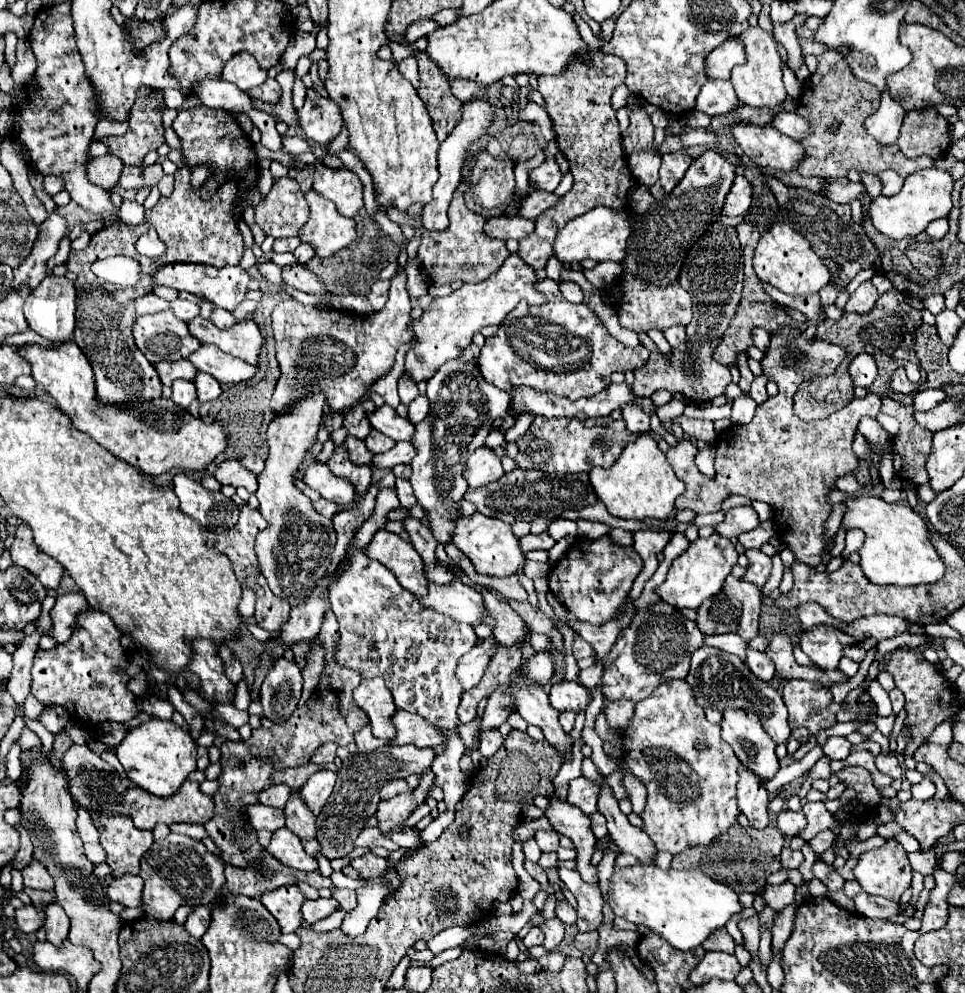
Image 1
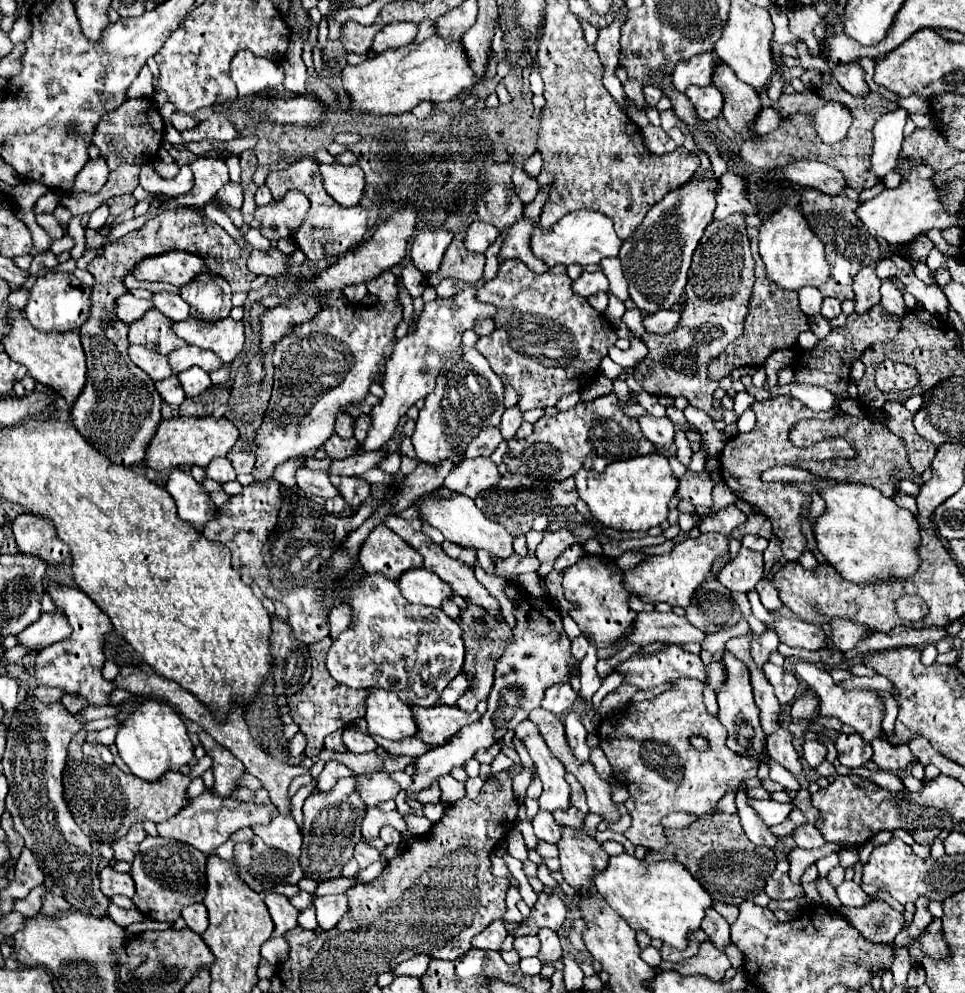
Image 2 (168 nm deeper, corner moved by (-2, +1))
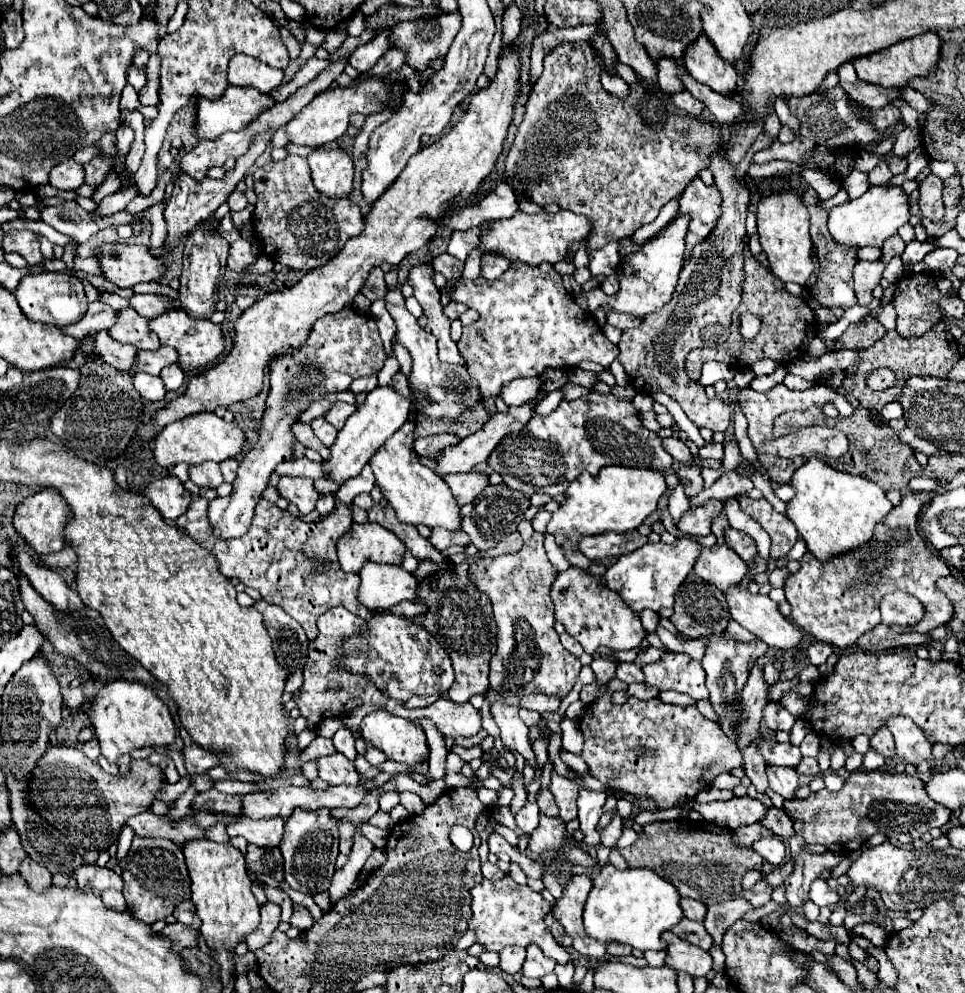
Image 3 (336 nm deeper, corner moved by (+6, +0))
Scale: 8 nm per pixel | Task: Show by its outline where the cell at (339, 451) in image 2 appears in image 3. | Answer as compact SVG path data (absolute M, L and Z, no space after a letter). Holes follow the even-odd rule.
M296 423L296 425L292 425L292 431L294 431L294 437L296 437L296 441L300 441L304 447L308 447L308 449L314 449L314 451L318 451L320 455L322 455L322 459L328 459L328 455L330 455L330 449L312 433L312 427L310 425L304 425L304 423Z

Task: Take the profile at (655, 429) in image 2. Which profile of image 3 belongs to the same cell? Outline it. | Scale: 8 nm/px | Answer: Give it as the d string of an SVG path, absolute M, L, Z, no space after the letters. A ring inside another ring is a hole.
M668 437L668 439L662 439L662 445L680 465L694 465L694 455L690 453L690 449L684 441L680 441L676 437Z

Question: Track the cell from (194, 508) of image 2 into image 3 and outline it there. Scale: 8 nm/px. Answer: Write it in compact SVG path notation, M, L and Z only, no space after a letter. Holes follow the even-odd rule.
M162 477L152 481L144 489L144 495L166 521L176 521L192 501L192 495L184 489L184 485L176 477Z

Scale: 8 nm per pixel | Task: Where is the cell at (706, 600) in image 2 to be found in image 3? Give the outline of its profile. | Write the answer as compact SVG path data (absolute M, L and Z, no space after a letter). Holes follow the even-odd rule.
M688 575L684 579L684 583L680 585L678 593L676 593L676 603L674 603L674 613L670 617L670 621L676 625L676 629L684 635L688 635L690 639L698 639L698 637L706 637L712 633L722 633L730 621L730 613L728 613L728 605L724 601L724 595L720 589L712 589L714 585L704 581L704 579L696 579L694 575Z

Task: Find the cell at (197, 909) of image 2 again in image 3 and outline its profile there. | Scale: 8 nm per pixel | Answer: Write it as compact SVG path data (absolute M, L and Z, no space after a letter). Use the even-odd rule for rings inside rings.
M190 899L182 901L180 905L176 905L174 917L176 917L176 921L188 925L190 929L200 929L200 919L196 917L196 909L194 909L194 905L192 905Z

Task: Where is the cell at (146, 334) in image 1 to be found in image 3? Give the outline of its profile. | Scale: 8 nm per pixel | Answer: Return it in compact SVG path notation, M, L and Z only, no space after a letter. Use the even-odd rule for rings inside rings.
M126 307L116 313L116 323L112 325L112 331L108 331L112 339L122 341L124 345L134 345L136 349L158 349L160 341L156 333L150 331L148 321L140 317L134 309Z

